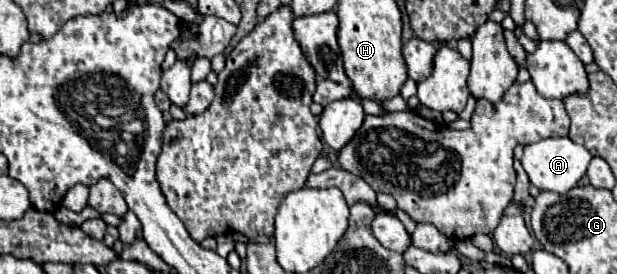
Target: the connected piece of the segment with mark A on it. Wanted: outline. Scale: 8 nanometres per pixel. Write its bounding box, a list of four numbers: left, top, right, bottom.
[522,136,592,194]

